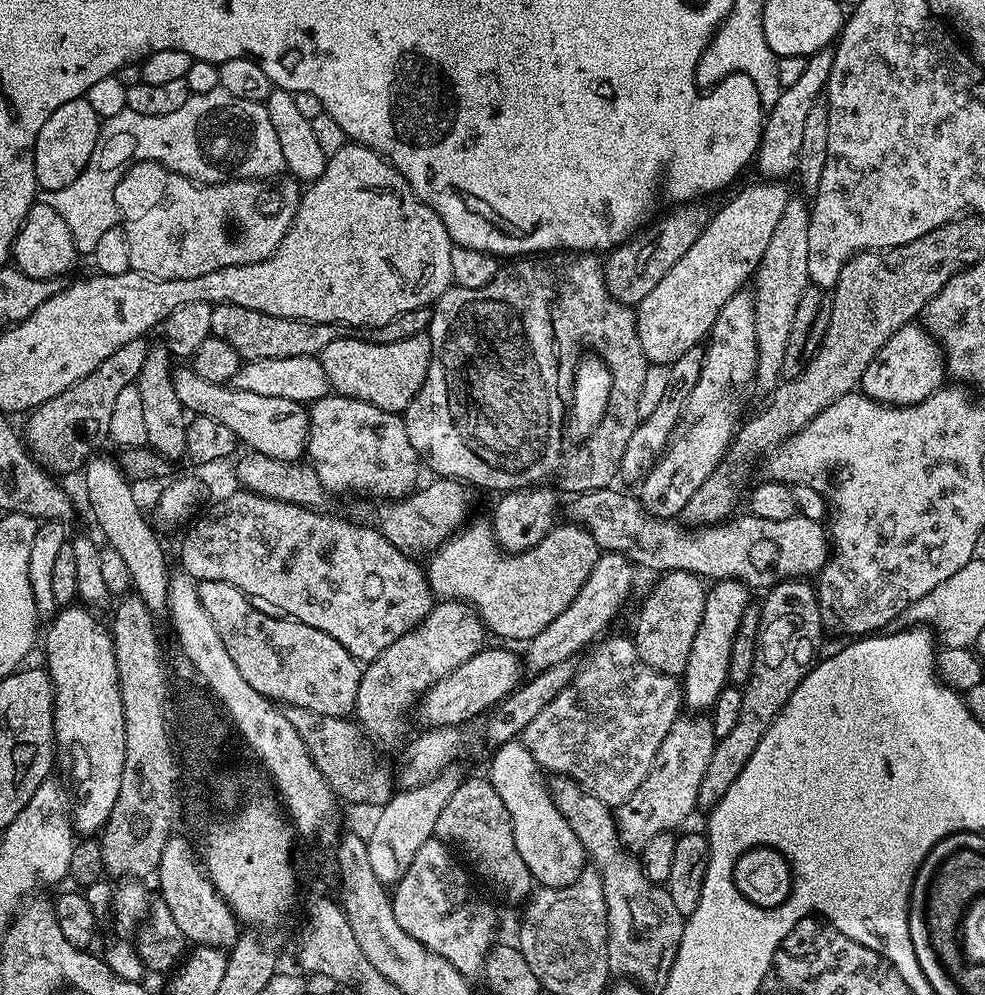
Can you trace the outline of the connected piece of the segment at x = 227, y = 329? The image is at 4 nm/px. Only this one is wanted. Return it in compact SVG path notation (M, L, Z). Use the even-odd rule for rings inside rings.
M218 304L212 310L212 335L230 342L238 350L241 361L262 358L298 358L299 356L319 356L330 342L338 338L338 328L334 324L315 324L294 318L278 318L274 314L262 314L258 310L246 310L246 306Z

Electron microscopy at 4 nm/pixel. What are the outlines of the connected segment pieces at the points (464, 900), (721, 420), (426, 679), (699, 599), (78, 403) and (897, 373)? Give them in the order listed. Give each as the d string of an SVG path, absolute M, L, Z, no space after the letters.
M433 838L422 842L418 854L414 854L414 862L410 862L406 874L402 874L402 878L394 886L391 898L394 918L398 918L398 926L402 926L402 930L406 930L410 938L422 942L422 946L446 958L446 962L450 962L450 966L457 968L464 976L475 978L481 975L484 960L497 936L496 912L476 893L471 879L473 877L469 869L457 859L453 849L444 841Z
M751 291L736 292L734 298L722 306L702 355L704 361L700 377L688 399L687 411L690 415L639 485L640 503L659 520L679 517L682 506L686 506L694 490L710 478L731 445L741 419L740 391L744 388L743 384L751 385L756 379L756 335Z
M445 600L433 603L430 614L416 628L411 628L398 642L386 646L360 673L360 685L358 686L358 698L354 709L355 723L359 724L363 735L376 740L396 740L404 732L404 715L413 711L414 705L425 692L430 690L446 674L450 674L458 666L462 666L480 649L485 647L486 629L471 604L465 604L462 600Z
M666 572L659 577L660 580L652 588L652 593L644 600L640 608L640 617L636 620L636 636L634 643L638 650L638 658L646 662L654 670L667 676L683 677L686 662L690 659L690 646L694 642L694 634L698 634L698 622L702 622L702 610L706 606L706 584L693 572Z
M144 338L126 342L126 346L114 350L114 354L110 354L102 366L90 370L86 378L74 382L74 386L62 390L62 394L50 398L50 402L42 402L27 413L28 425L22 428L23 439L29 453L49 473L79 473L99 449L96 447L109 439L110 414L114 411L114 402L123 388L136 383L142 362L146 362L148 357L149 347L149 341Z
M913 322L904 324L896 333L888 339L882 346L882 350L878 350L878 354L870 362L870 366L866 366L866 370L862 374L859 387L865 396L872 400L879 400L885 404L917 404L926 398L930 398L930 394L934 394L946 380L946 369L944 366L944 353L940 351L940 345L937 344L935 336L928 331L927 328L919 323Z

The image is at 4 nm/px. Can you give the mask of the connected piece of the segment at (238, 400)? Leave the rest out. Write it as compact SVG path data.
M190 366L173 367L172 381L178 393L178 402L189 412L206 418L214 418L214 422L222 422L229 430L234 430L237 441L258 454L266 454L266 458L296 462L305 455L308 447L308 408L298 402L290 402L290 398L266 398L263 394L254 394L251 390L242 390L235 386L225 386L206 382L206 378L198 378L198 374Z

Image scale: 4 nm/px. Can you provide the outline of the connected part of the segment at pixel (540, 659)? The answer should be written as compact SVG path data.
M619 552L601 554L574 602L570 602L570 606L566 606L566 610L562 610L562 614L542 630L542 634L534 634L534 638L527 641L525 648L528 649L522 652L527 671L532 674L545 672L550 666L558 666L558 662L572 660L591 640L596 639L627 602L632 592L632 571L634 565L627 556L621 556Z

